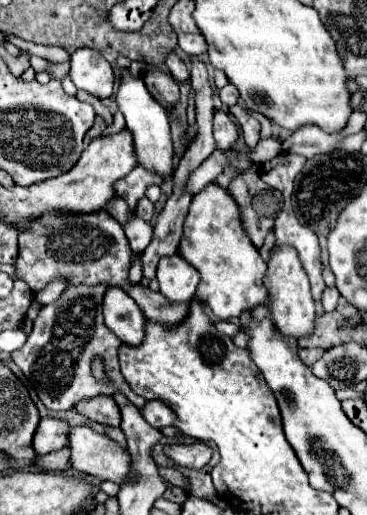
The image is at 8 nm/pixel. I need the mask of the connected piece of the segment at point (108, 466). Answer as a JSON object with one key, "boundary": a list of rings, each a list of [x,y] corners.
{"boundary":[[[85,425],[71,429],[69,447],[71,465],[79,473],[97,477],[99,481],[113,481],[117,485],[123,485],[133,477],[131,455],[109,437],[95,433]]]}

